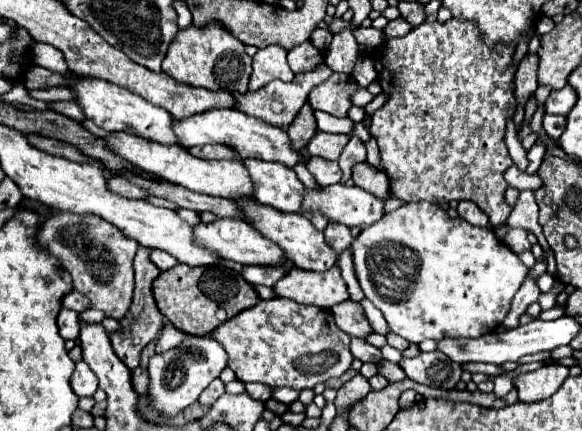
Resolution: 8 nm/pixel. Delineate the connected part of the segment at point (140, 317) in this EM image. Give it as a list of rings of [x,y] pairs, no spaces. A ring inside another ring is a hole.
[[[140,245],[138,253],[134,257],[134,271],[136,271],[136,289],[134,289],[134,301],[130,307],[130,313],[122,319],[122,333],[112,333],[110,341],[114,347],[114,353],[130,367],[136,369],[140,363],[140,351],[158,337],[160,329],[164,327],[164,315],[158,311],[154,295],[152,295],[152,283],[160,275],[158,267],[150,261],[150,247]]]

